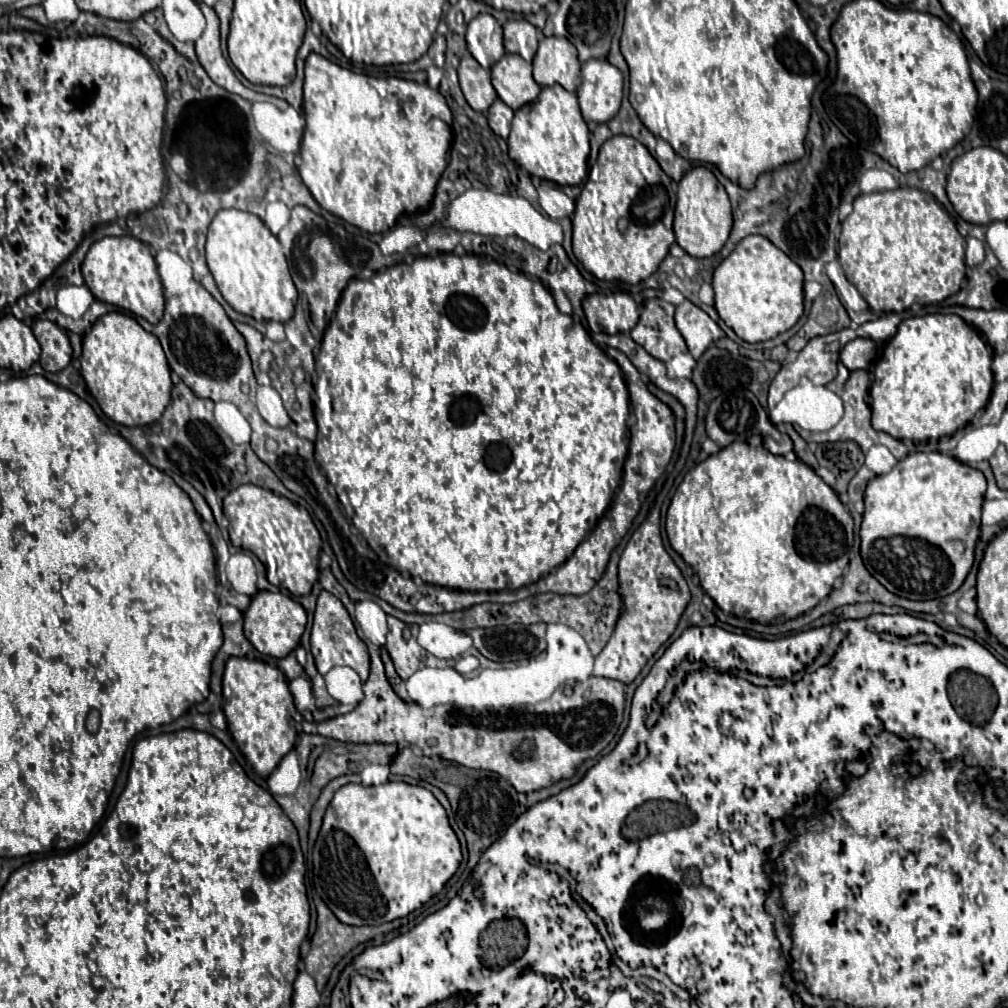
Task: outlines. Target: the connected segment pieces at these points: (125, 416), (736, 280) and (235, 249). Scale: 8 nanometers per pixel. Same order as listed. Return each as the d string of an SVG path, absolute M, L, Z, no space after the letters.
M108 312L84 334L80 372L90 394L102 412L124 426L144 426L156 422L170 402L170 366L156 336L146 332L134 318L122 312Z
M746 236L714 270L716 312L744 342L764 342L790 330L804 312L804 274L780 248L764 236Z
M234 208L220 210L208 230L206 260L218 290L236 312L260 322L288 322L294 316L298 294L292 284L286 256L278 238L256 214Z

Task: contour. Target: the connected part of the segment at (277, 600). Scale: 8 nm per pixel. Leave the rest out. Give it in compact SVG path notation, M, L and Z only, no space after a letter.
M258 592L252 596L252 604L244 612L244 634L252 646L266 656L286 658L300 642L306 628L306 610L300 602L281 592Z

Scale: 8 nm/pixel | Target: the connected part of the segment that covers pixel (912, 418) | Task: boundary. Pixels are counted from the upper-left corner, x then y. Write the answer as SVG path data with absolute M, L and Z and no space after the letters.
M928 314L902 320L874 368L872 426L912 442L954 434L986 406L992 380L992 350L980 332L960 316Z

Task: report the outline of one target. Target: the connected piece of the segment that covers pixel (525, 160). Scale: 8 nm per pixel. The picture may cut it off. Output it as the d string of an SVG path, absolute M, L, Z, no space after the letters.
M560 84L542 88L540 96L516 110L512 120L512 132L508 136L510 158L528 170L532 176L556 182L560 186L576 186L588 176L590 132L580 114L574 92L564 90Z

